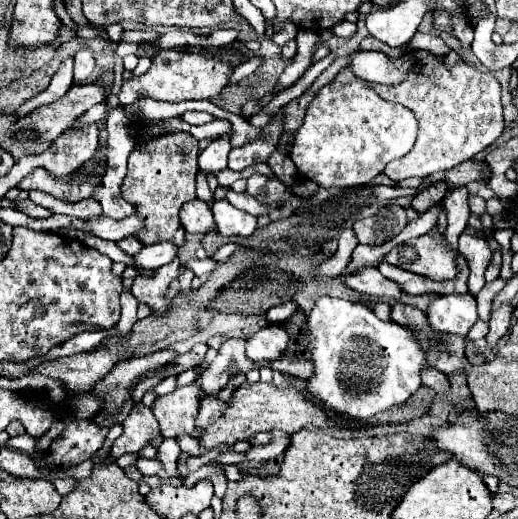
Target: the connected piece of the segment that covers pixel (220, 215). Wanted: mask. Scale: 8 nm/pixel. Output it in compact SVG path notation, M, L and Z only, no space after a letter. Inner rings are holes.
M217 200L213 204L213 216L215 216L215 224L217 224L217 228L223 236L247 238L257 228L257 218L255 216L233 208L227 200Z

